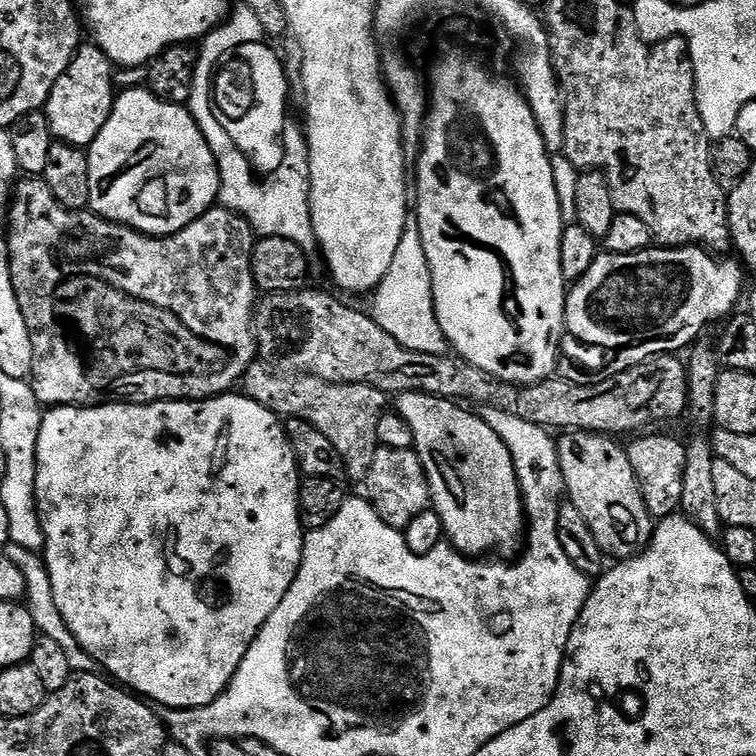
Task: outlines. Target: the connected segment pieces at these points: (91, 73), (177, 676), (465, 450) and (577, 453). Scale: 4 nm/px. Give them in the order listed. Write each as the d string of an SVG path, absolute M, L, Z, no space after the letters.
M95 42L81 43L70 66L54 82L46 105L48 121L53 137L61 144L72 144L75 148L87 149L98 138L102 126L112 113L114 99L114 65L108 55Z
M225 394L223 396L210 396L207 400L159 400L153 404L130 404L127 402L100 402L95 406L83 406L75 408L69 404L52 406L43 413L41 426L38 430L38 442L36 452L36 512L41 520L41 528L44 531L45 542L42 549L44 564L48 568L50 585L53 586L54 599L57 602L58 611L65 619L70 633L102 665L103 671L113 681L119 682L125 689L131 690L135 695L151 702L156 706L166 708L178 708L181 710L195 710L205 708L210 702L228 689L228 684L234 678L238 666L242 666L242 658L246 658L246 650L254 642L254 638L262 630L262 626L278 610L278 602L286 598L286 590L296 577L296 571L300 568L300 559L304 553L305 529L300 526L298 518L298 490L302 473L288 444L288 436L284 432L284 424L281 417L275 412L266 410L258 402L254 402L243 394Z
M401 392L395 400L394 411L402 417L406 426L410 426L412 448L426 470L430 504L442 518L447 543L469 558L484 558L496 552L515 553L521 547L526 532L526 517L514 458L510 458L510 450L506 450L506 442L490 430L483 415L467 412L464 409L467 407L455 400L445 400L442 396L431 396L425 392Z
M569 432L556 440L556 449L560 459L560 469L564 479L564 490L567 503L578 506L582 518L590 526L590 534L598 538L598 546L605 557L617 561L628 560L637 556L652 542L654 518L646 510L646 502L642 498L642 490L638 486L638 478L634 474L634 466L630 466L630 458L623 447L615 444L613 437L599 432Z

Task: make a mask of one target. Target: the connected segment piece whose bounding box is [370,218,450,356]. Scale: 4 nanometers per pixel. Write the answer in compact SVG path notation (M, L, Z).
M412 218L404 226L402 242L398 242L398 250L394 250L394 262L390 262L390 270L382 278L382 282L374 290L371 297L372 308L370 315L373 320L394 338L394 342L402 342L406 350L418 350L422 354L445 355L449 351L448 339L442 334L442 326L438 326L438 318L434 310L434 294L432 293L432 279L430 278L430 262L426 262L426 250L422 250L422 234L418 230L418 222Z

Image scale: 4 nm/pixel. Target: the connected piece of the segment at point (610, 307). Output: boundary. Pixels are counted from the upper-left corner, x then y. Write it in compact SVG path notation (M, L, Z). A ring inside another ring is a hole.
M653 246L638 254L597 255L594 266L567 289L564 302L567 335L601 352L601 377L618 374L651 356L683 353L684 347L687 349L696 342L691 340L703 334L707 324L723 321L737 307L746 272L739 259L724 259L728 258L721 258L703 246Z

